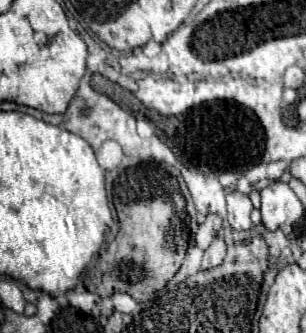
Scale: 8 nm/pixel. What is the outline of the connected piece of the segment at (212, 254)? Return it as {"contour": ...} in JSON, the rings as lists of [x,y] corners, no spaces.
{"contour":[[[216,237],[214,243],[208,247],[208,251],[204,253],[204,261],[202,261],[202,269],[212,269],[218,263],[214,261],[222,261],[222,257],[226,255],[226,241],[222,237]]]}

